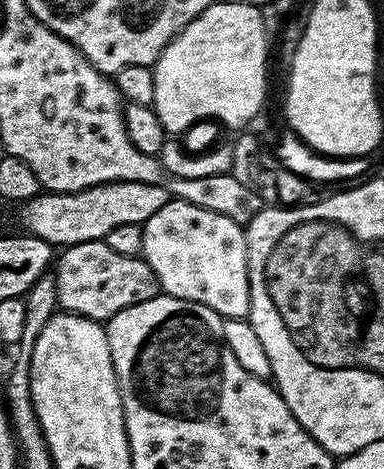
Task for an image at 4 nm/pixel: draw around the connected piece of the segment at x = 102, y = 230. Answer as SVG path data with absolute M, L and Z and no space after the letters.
M108 182L79 192L43 191L17 209L23 233L44 238L52 246L69 246L80 242L105 240L116 226L145 224L160 206L172 199L165 183Z

